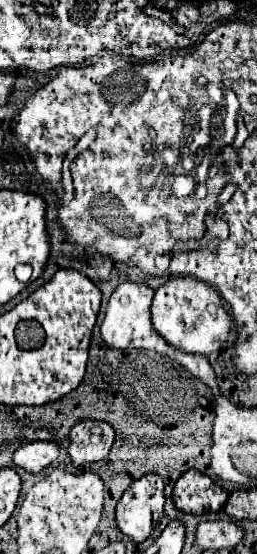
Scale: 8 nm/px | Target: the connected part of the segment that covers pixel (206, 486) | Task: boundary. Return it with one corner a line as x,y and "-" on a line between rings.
186,471
182,479
176,481
172,499
180,511
204,515
218,513
228,499
228,491
200,471

